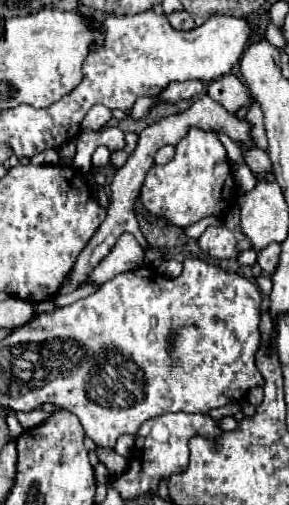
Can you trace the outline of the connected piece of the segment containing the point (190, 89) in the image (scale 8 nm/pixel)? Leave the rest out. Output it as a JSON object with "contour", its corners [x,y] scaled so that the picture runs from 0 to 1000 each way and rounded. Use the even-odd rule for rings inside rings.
{"contour":[[[640,158],[640,162],[592,162],[564,182],[557,198],[578,202],[612,202],[612,198],[654,198],[675,186],[702,182],[702,162],[696,158]]]}

